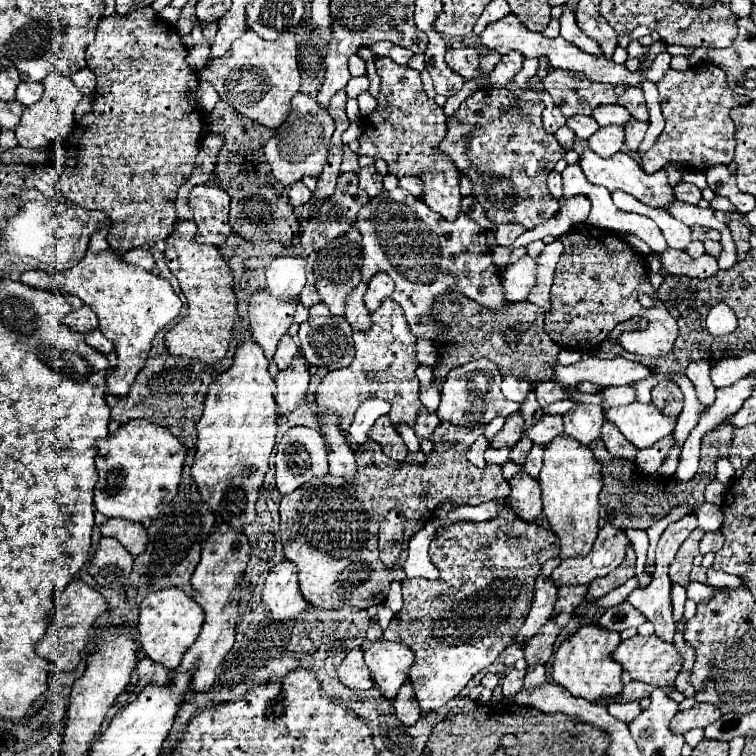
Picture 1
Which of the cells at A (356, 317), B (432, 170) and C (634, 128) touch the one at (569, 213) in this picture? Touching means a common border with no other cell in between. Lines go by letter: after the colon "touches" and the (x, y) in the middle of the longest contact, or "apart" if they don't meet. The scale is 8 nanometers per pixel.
A: apart
B: apart
C: apart

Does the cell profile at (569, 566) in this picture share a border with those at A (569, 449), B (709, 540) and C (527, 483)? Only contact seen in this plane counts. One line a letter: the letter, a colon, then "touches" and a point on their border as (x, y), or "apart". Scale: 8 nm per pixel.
A: touches (590, 548)
B: apart
C: apart

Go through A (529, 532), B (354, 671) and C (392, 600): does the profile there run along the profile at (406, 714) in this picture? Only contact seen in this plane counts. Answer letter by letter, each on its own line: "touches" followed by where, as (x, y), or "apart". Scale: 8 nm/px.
A: touches (415, 695)
B: apart
C: apart

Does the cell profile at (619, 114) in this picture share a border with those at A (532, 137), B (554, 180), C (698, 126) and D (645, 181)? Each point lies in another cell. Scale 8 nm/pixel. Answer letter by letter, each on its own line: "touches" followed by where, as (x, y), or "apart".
A: apart
B: apart
C: apart
D: apart

